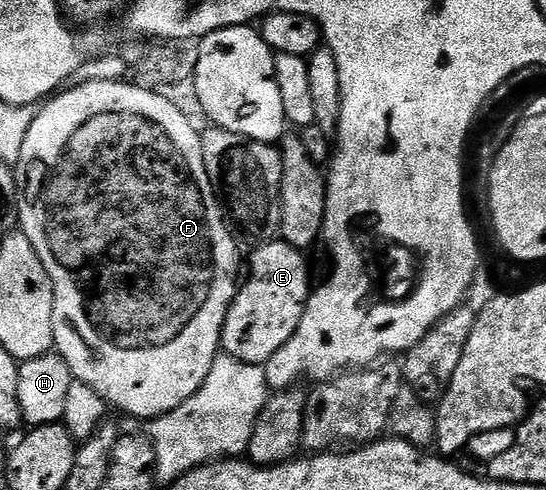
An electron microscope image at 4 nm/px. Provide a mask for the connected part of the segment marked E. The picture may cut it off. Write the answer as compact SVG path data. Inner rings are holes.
M272 240L265 242L254 247L255 250L251 254L251 267L246 267L245 270L245 281L238 287L235 302L231 306L231 311L227 313L227 319L223 325L223 340L221 343L222 349L226 353L232 354L233 357L239 362L248 362L254 366L263 366L264 364L270 363L273 352L277 352L284 346L285 343L293 336L293 332L297 332L297 328L301 324L303 319L303 313L307 307L307 301L311 298L311 292L313 289L313 283L311 283L311 274L307 271L307 262L305 259L304 251L296 250L294 246L289 245L287 242L282 240Z

